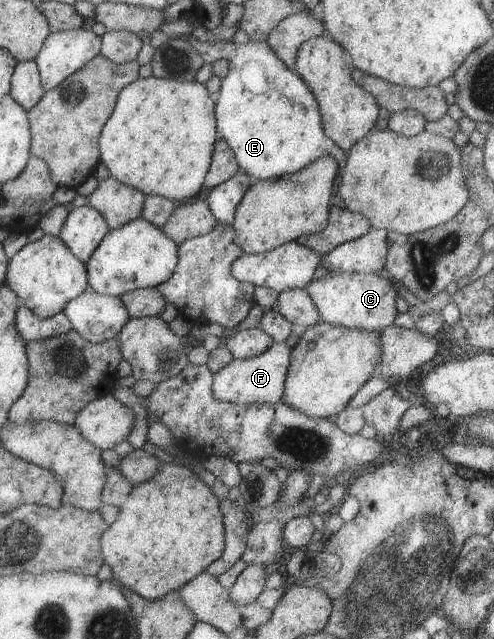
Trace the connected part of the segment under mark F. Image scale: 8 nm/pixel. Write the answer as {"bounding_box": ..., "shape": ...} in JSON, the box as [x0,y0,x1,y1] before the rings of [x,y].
{"bounding_box":[212,341,290,406],"shape":[[[273,341],[264,353],[252,358],[234,358],[214,373],[212,396],[218,401],[242,406],[279,403],[283,397],[283,384],[289,363],[290,348],[287,348],[285,343]]]}

